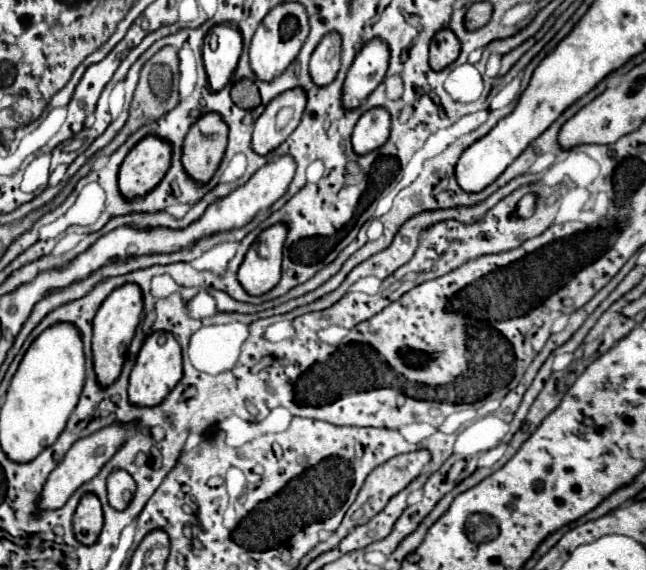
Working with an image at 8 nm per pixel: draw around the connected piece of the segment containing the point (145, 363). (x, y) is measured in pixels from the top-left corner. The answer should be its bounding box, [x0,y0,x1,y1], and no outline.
[128,331,182,407]

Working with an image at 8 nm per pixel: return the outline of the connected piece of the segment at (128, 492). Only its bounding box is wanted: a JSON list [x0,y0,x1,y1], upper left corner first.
[108,469,136,511]

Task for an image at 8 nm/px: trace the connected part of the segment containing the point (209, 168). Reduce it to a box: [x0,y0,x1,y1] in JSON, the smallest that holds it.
[182,111,228,183]

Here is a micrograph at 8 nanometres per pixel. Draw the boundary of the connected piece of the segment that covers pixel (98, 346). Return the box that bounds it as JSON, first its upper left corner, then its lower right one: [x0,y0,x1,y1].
[92,283,144,385]

